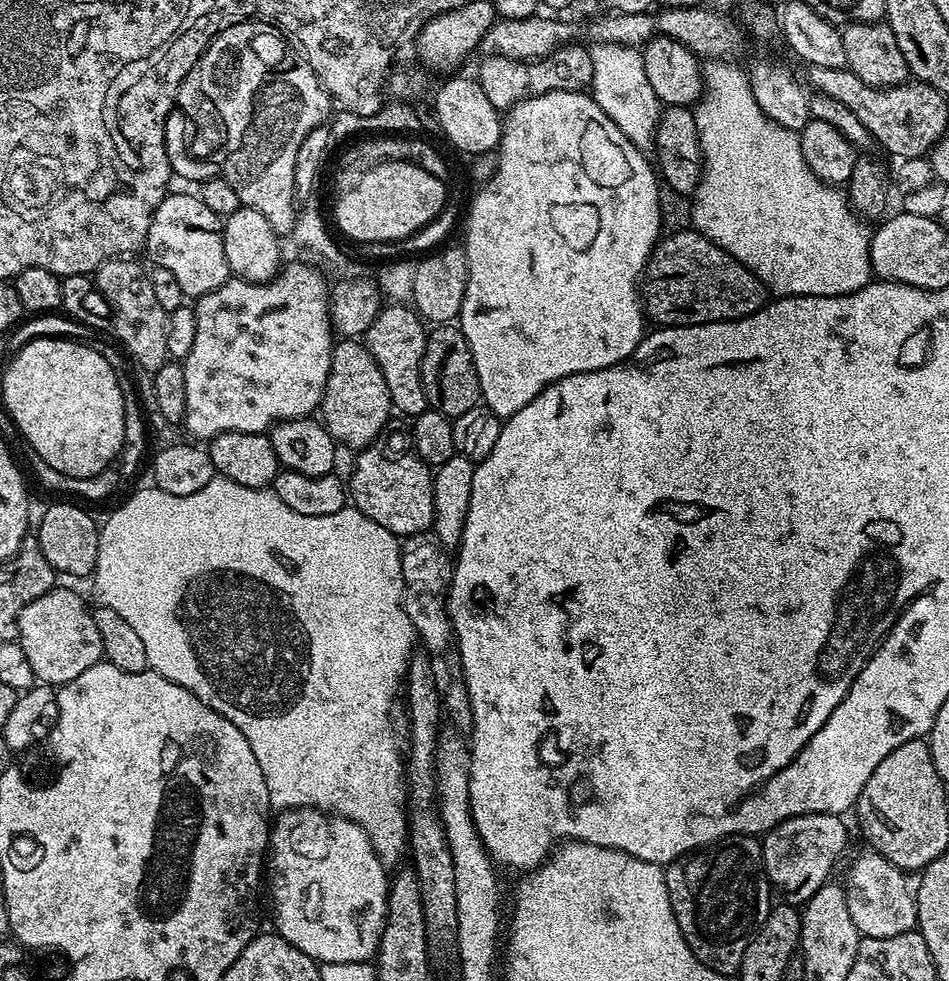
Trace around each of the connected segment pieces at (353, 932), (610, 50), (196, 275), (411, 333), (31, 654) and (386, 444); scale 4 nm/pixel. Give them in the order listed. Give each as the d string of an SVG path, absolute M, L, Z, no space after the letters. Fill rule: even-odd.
M291 808L279 816L269 831L264 867L276 934L286 938L318 964L371 961L380 945L385 914L388 913L390 878L383 861L373 849L368 833L352 820L323 809Z
M593 43L590 48L594 62L594 74L590 85L590 94L606 110L610 122L634 142L641 150L653 147L656 139L656 127L660 121L662 105L654 94L646 78L646 62L640 48L631 48L621 44Z
M176 192L165 195L148 222L146 253L160 268L176 279L176 284L191 298L218 290L230 278L224 249L224 221L206 207L199 195Z
M397 302L381 307L362 337L364 347L382 370L382 378L386 378L393 409L409 418L421 416L430 408L422 382L422 354L427 341L425 321L411 307Z
M54 586L42 598L34 598L18 618L18 643L26 650L37 681L53 686L63 686L78 678L90 666L101 663L104 654L90 608L74 589L60 587Z
M385 431L382 438L355 453L356 465L352 468L352 477L347 477L346 488L351 503L359 512L366 514L368 520L378 522L378 526L386 526L393 537L405 538L433 527L434 472L416 452L407 431L392 431Z

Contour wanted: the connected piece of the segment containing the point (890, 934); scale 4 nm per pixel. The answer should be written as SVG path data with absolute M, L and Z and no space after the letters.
M871 850L865 853L849 866L848 880L844 884L846 906L850 906L854 926L861 937L870 938L894 938L894 934L913 931L916 928L916 898L909 877L880 853Z

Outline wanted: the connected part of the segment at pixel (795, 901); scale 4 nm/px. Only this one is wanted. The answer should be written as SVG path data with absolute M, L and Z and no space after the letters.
M811 812L783 820L766 833L762 840L764 872L768 875L769 885L779 895L780 892L784 895L781 897L787 898L793 905L800 906L823 884L829 883L831 876L828 875L848 844L848 832L842 821L840 816Z

